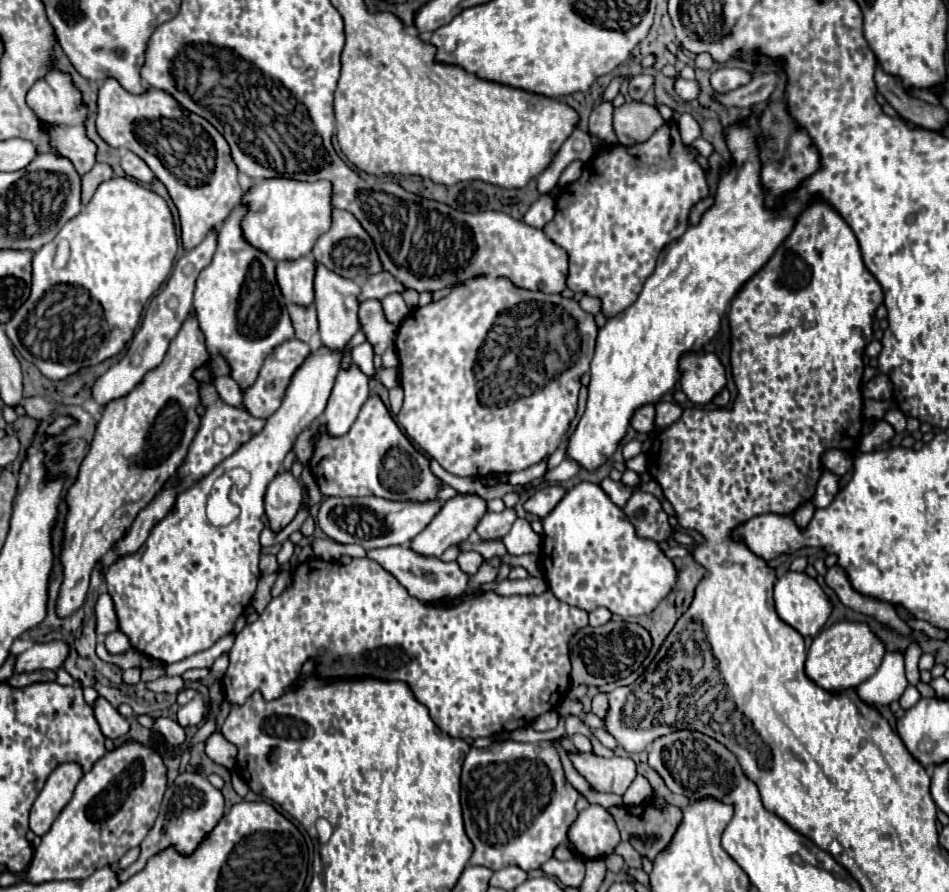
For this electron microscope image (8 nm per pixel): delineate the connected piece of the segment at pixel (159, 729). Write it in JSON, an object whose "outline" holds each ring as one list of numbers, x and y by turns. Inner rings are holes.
{"outline":[[157,717,157,719,153,721,153,729,151,729,151,731,163,735,169,745,179,745,179,743,185,741,185,731,183,731,183,727,181,727,177,721,169,719,169,717]]}

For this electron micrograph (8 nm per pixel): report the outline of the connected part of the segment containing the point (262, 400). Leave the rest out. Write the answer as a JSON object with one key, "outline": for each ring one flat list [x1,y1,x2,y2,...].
{"outline":[[289,339,289,341,281,343,281,345,277,345,271,351,271,355,265,359,265,363,263,363,263,367,261,367,255,383,245,389,245,393,243,393,243,409,249,411,253,417,261,417,261,419,271,417,279,409,283,393,285,393,285,389,287,389,287,385,289,385,295,369,301,365,301,361,309,353,311,353,311,347,307,343,303,343,303,341,299,341,299,339]]}

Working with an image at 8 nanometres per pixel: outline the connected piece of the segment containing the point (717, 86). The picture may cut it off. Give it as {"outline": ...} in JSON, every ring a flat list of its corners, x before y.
{"outline":[[723,67,711,75,711,85,717,93,727,93,741,85,747,85,749,81,751,81,751,73,737,67]]}

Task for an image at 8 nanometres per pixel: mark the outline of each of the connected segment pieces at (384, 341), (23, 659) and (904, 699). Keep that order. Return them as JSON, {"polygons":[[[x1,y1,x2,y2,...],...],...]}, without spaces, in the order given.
{"polygons":[[[367,299,359,305,359,327,377,355,395,343,397,327,387,321,381,301,377,299]],[[49,641,49,643,35,643,29,651,17,657,15,671,37,671,37,669,61,669,65,659,69,657,69,643,65,641]],[[908,685,905,692,899,699,900,705,904,710,907,710,913,707,921,698,921,695,917,688,912,685]]]}

